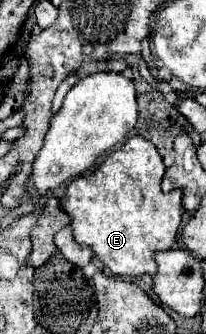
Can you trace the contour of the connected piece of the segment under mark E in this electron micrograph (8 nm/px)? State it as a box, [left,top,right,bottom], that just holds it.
[61,136,183,278]

